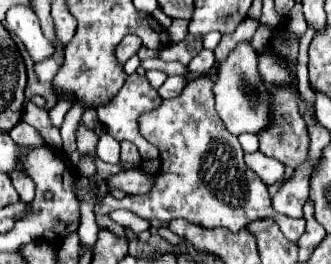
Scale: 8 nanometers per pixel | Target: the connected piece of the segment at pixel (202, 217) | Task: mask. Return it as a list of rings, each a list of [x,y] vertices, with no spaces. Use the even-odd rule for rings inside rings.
[[[194,78],[184,86],[180,96],[164,100],[152,112],[140,116],[140,134],[160,150],[162,168],[156,174],[156,186],[148,194],[128,194],[122,200],[108,194],[98,200],[96,214],[124,208],[144,220],[158,220],[160,224],[182,218],[202,228],[226,228],[230,232],[246,228],[252,220],[274,216],[282,234],[296,244],[304,234],[304,218],[294,220],[272,210],[266,184],[256,172],[244,168],[244,152],[238,138],[226,130],[214,110],[212,84],[212,78]]]

